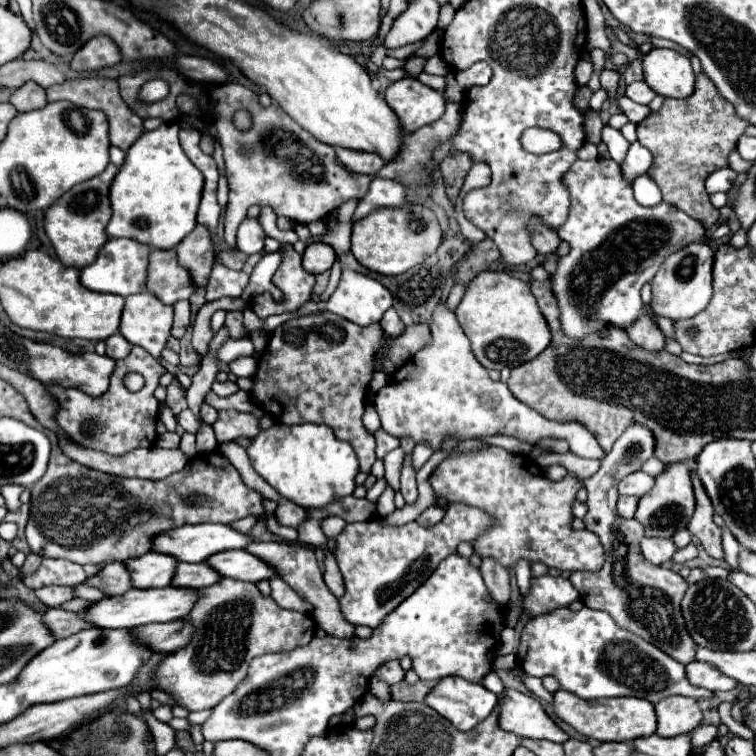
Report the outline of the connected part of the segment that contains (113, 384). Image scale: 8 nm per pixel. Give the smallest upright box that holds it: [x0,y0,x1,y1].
[48,347,164,455]

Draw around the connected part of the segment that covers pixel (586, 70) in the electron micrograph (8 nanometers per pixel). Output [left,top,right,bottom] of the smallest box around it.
[575,60,593,85]

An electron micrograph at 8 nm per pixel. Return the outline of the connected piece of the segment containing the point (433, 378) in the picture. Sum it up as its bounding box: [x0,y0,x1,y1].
[374,299,606,459]

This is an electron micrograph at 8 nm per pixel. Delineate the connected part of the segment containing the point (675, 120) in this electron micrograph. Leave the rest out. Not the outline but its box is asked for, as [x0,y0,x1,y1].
[636,73,746,229]

